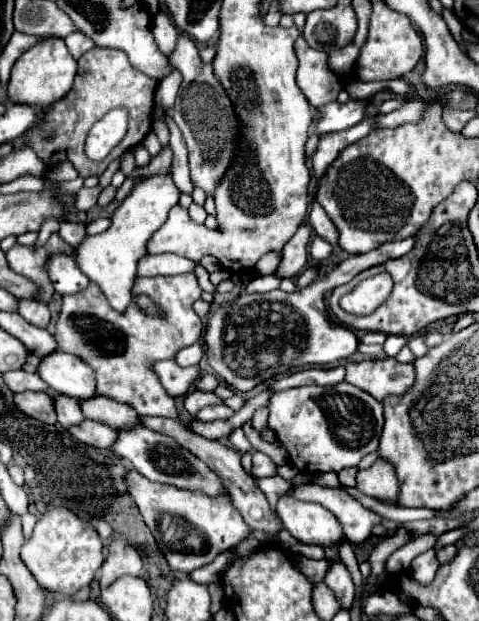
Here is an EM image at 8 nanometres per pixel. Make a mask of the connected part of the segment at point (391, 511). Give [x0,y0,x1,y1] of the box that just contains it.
[346,488,440,524]

